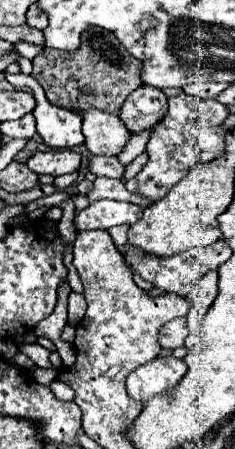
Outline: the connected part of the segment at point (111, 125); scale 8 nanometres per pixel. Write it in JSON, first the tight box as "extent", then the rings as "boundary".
{"extent":[79,108,129,156],"boundary":[[[95,108],[81,110],[79,114],[83,118],[85,146],[91,154],[117,156],[123,150],[123,146],[129,140],[129,132],[115,114],[107,114]]]}

